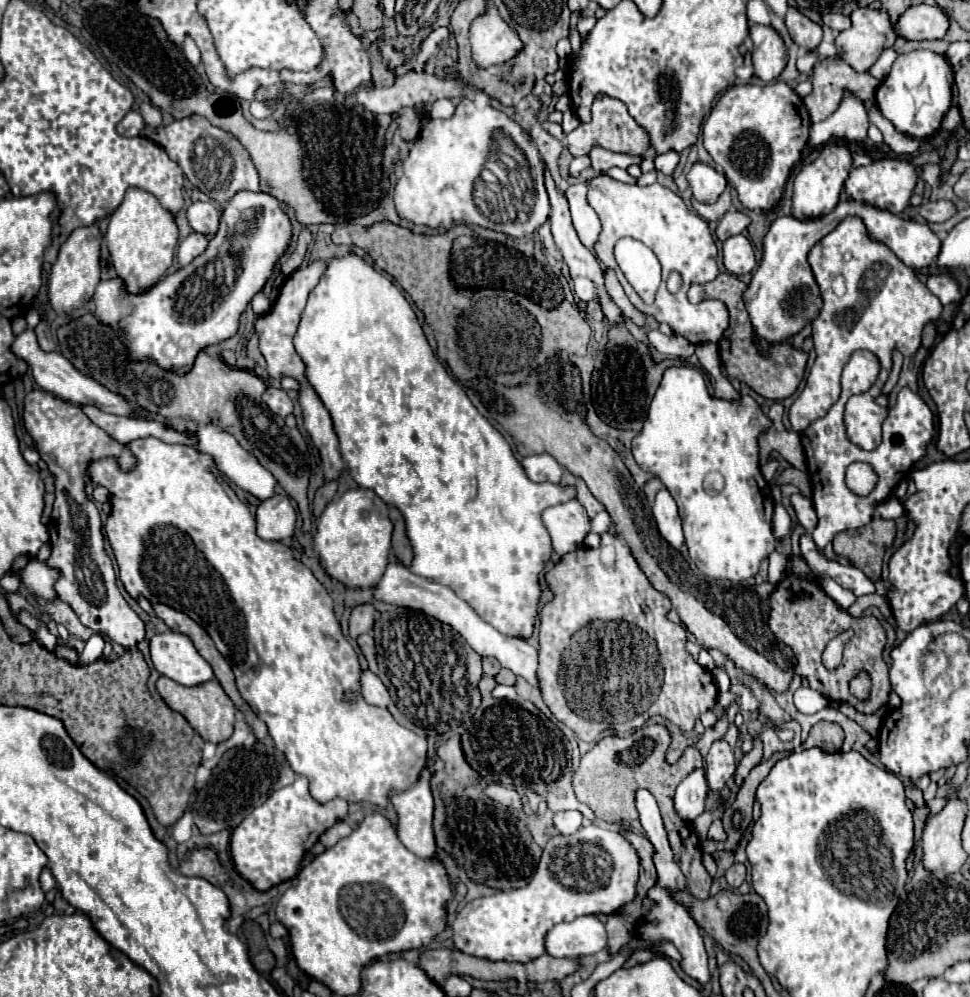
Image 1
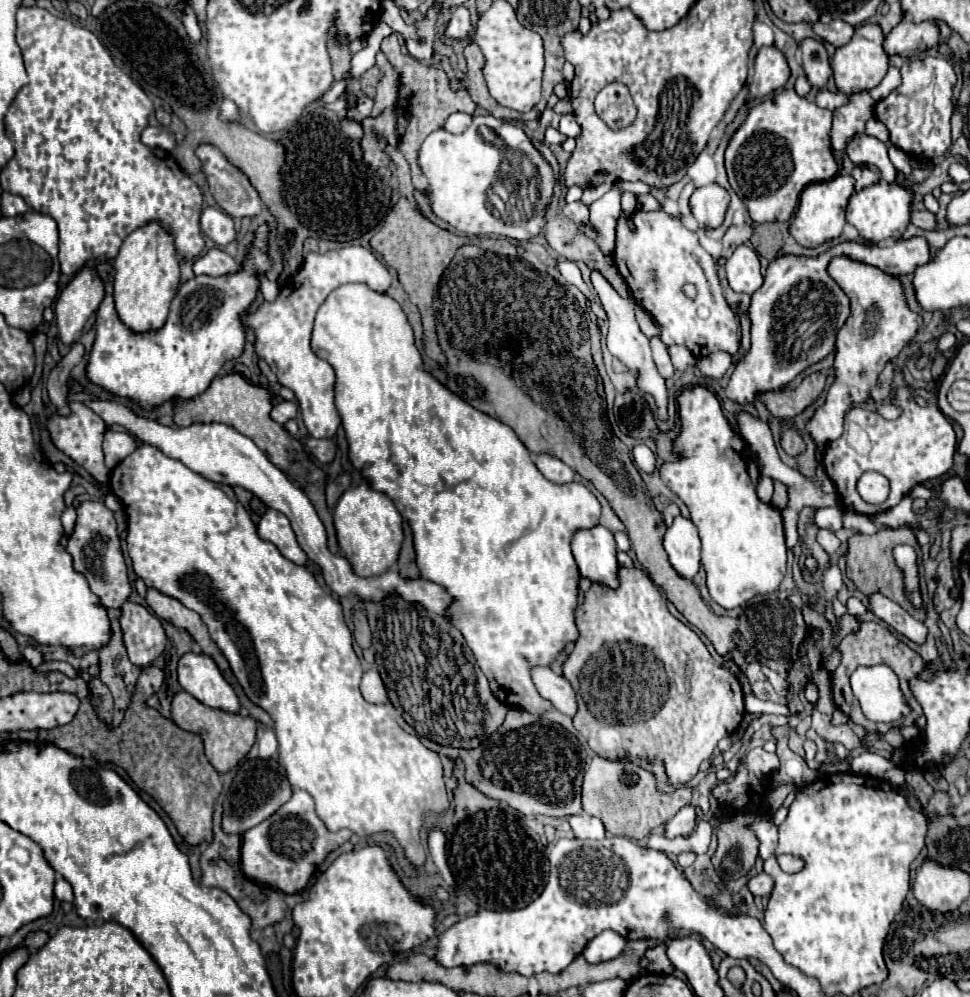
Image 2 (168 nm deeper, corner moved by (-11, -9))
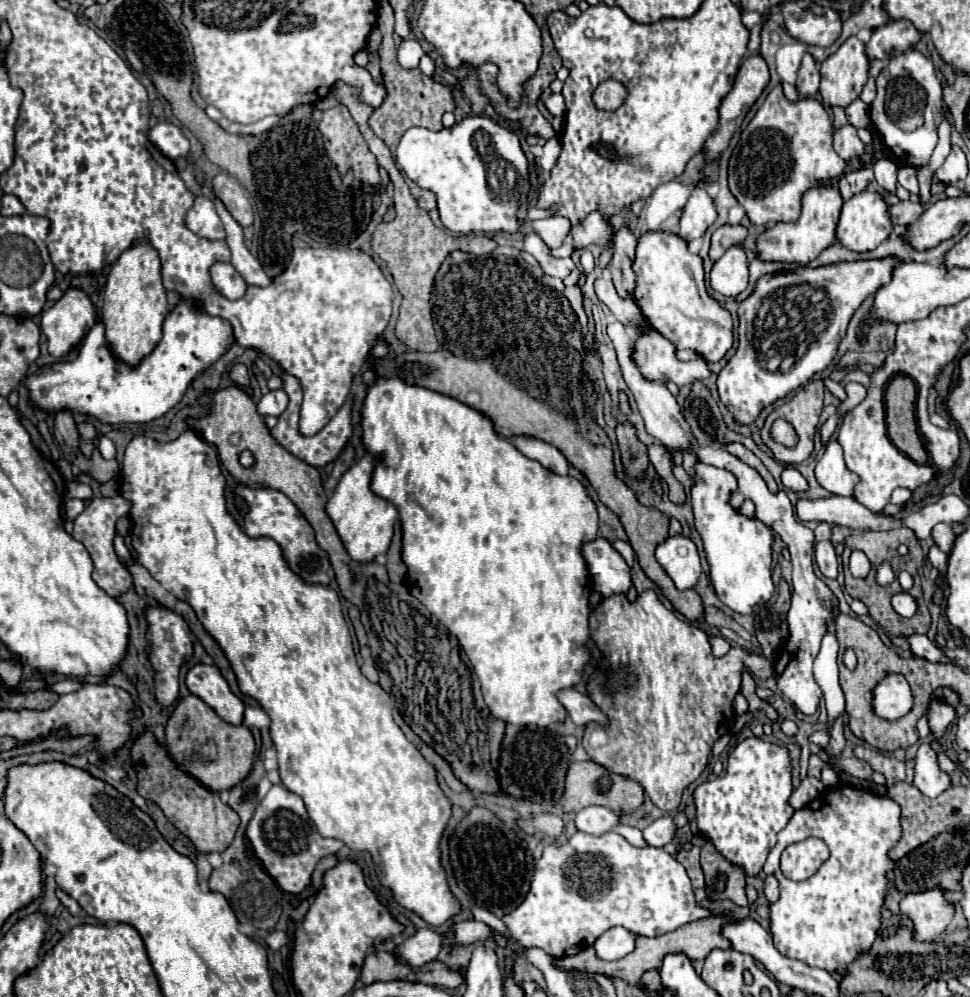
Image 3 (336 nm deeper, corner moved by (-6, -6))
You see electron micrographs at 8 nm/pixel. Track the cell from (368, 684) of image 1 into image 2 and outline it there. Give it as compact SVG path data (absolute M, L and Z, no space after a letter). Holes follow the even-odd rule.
M370 668L368 672L364 672L360 692L362 692L364 700L368 700L370 704L388 704L388 692L386 692L384 682L380 680L380 674L376 672L376 668Z

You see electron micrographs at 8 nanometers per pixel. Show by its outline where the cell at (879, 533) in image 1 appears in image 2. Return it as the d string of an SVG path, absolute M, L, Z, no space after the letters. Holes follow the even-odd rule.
M880 528L876 534L866 536L866 534L854 534L848 540L848 554L846 554L846 574L848 578L856 584L856 588L868 596L872 592L880 592L888 596L890 600L898 602L902 608L906 608L914 618L924 620L924 610L916 610L906 596L904 588L904 572L896 566L896 560L892 556L892 548L898 544L908 544L912 548L918 548L918 542L912 534L910 528Z

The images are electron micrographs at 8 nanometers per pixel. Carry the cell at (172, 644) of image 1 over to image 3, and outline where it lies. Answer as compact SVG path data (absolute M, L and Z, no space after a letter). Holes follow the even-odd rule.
M195 665L189 669L185 683L193 695L203 699L223 721L231 725L243 723L245 705L239 697L235 697L217 667L211 665Z

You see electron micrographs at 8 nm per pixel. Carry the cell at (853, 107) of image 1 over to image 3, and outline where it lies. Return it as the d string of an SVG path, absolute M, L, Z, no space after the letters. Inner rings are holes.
M879 159L875 165L873 165L873 171L875 171L875 179L877 183L891 195L895 195L897 191L897 165L889 159Z

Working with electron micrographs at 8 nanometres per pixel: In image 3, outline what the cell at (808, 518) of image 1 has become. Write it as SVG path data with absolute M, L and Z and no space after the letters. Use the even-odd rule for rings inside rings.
M819 541L815 545L815 559L817 559L817 565L819 565L821 573L827 579L837 579L837 575L839 575L837 555L835 555L835 549L833 549L833 545L829 541Z

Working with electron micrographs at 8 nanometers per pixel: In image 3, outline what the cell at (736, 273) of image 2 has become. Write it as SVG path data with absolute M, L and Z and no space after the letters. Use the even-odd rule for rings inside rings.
M739 247L727 249L727 253L715 261L711 269L711 289L721 293L723 297L737 297L745 291L749 279L747 257Z

